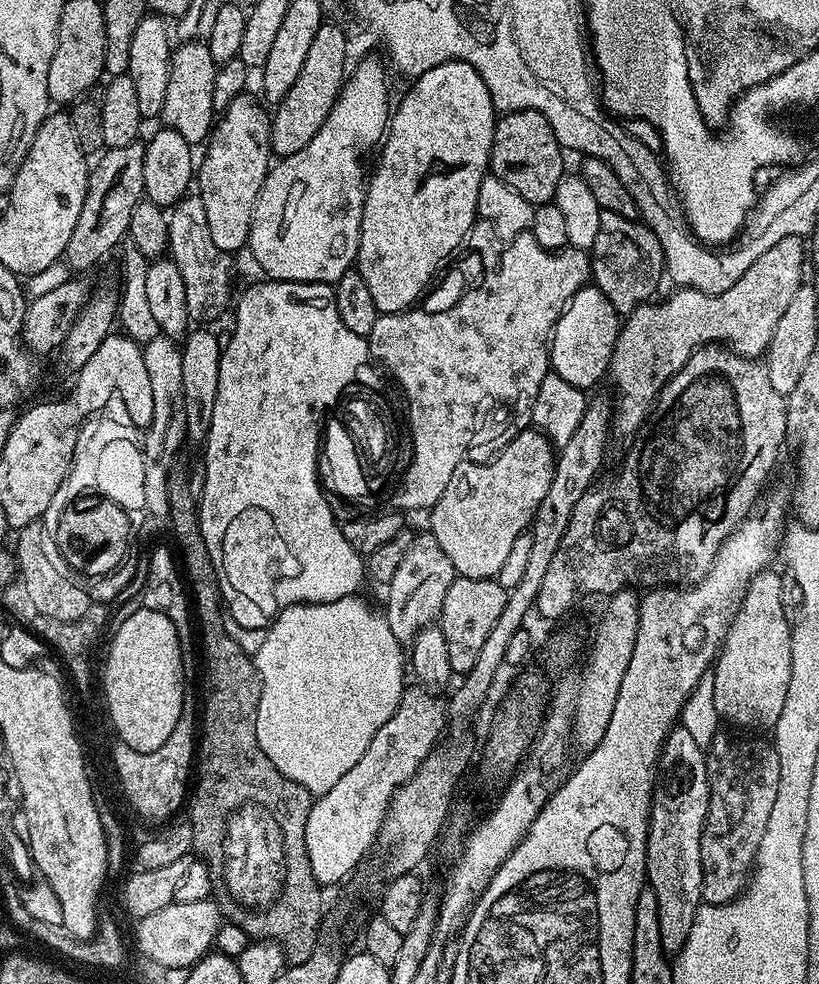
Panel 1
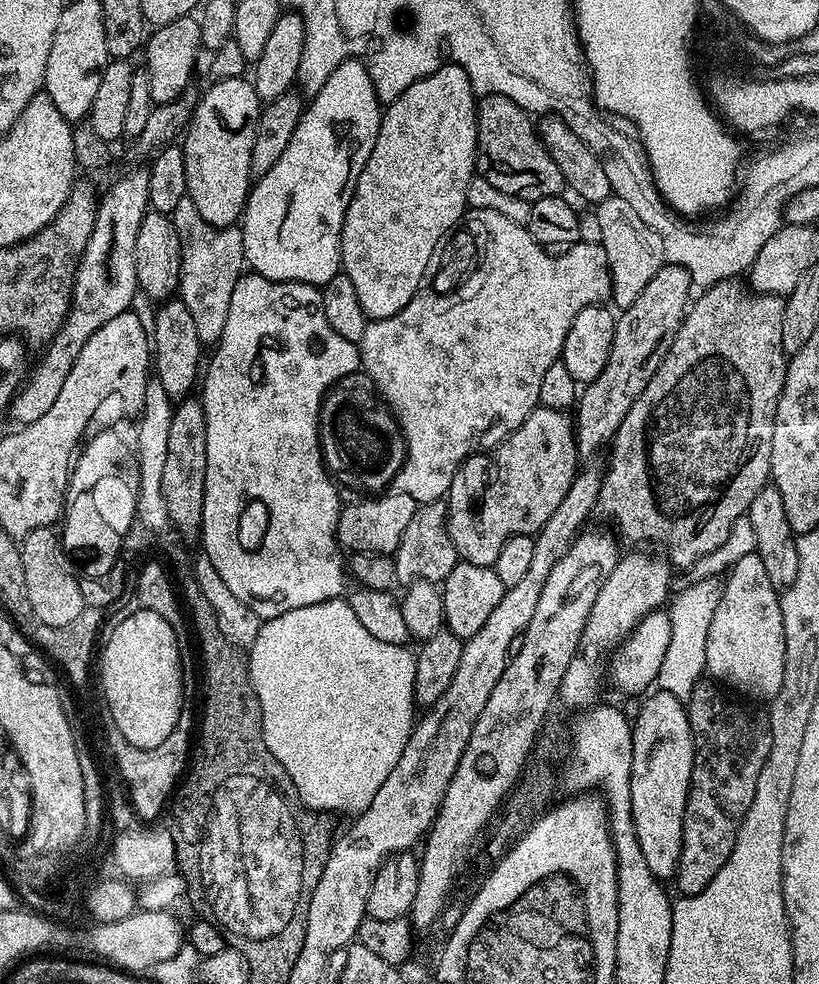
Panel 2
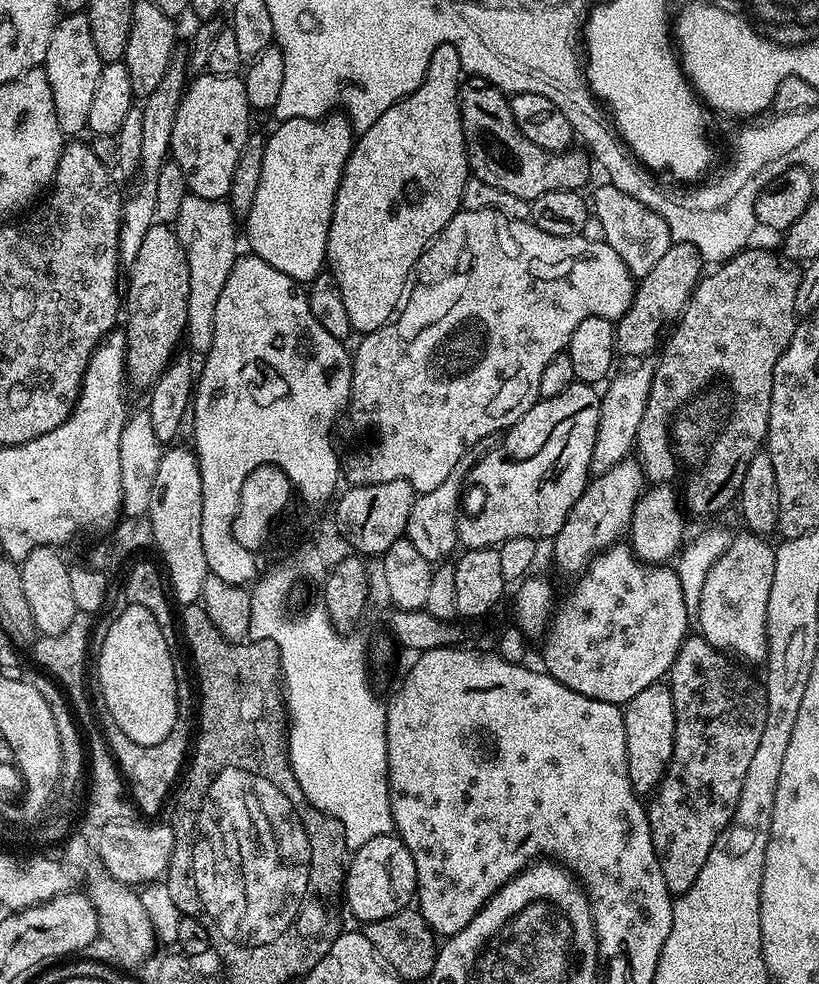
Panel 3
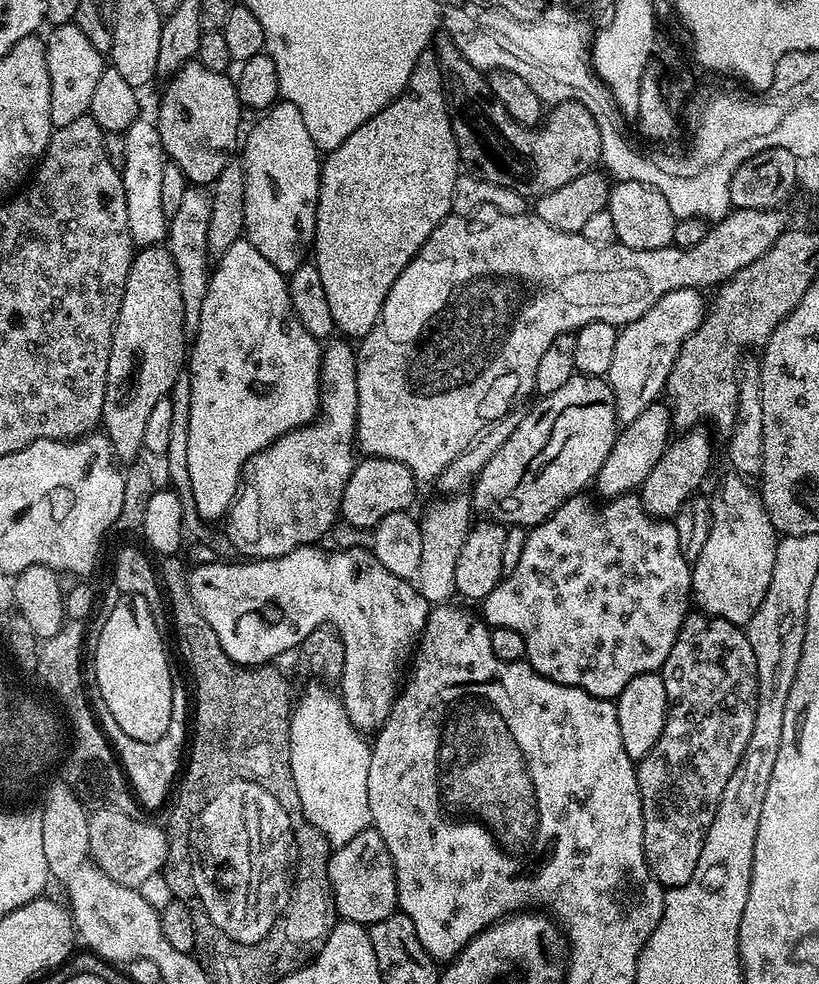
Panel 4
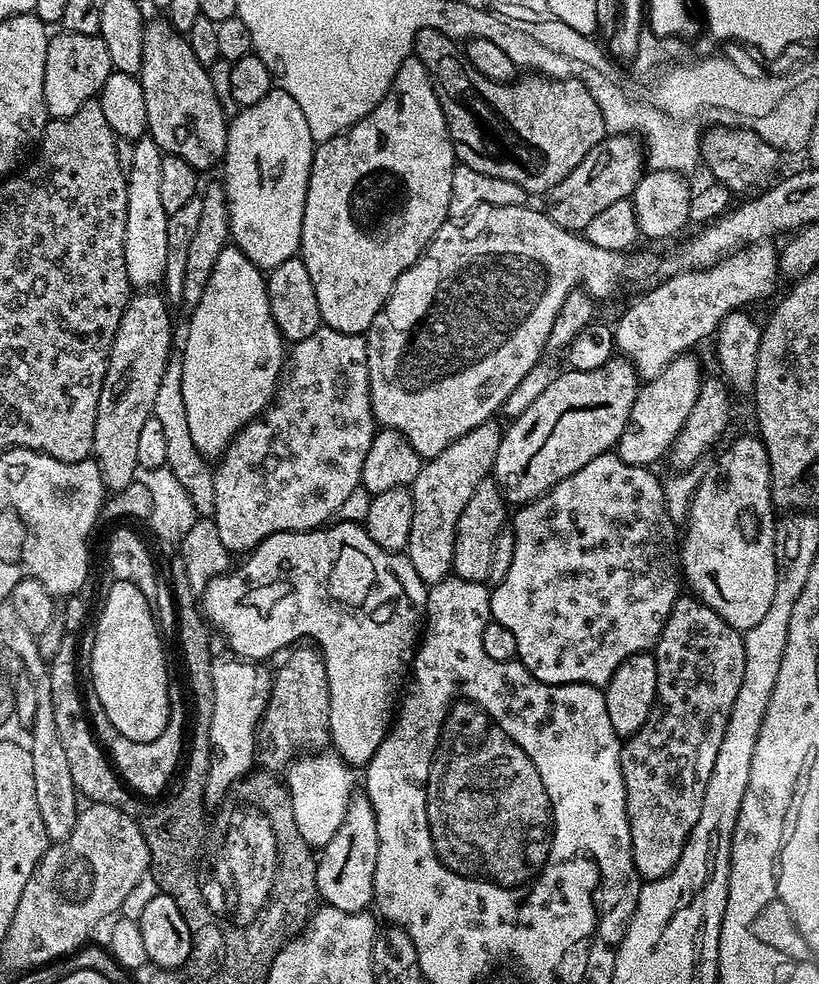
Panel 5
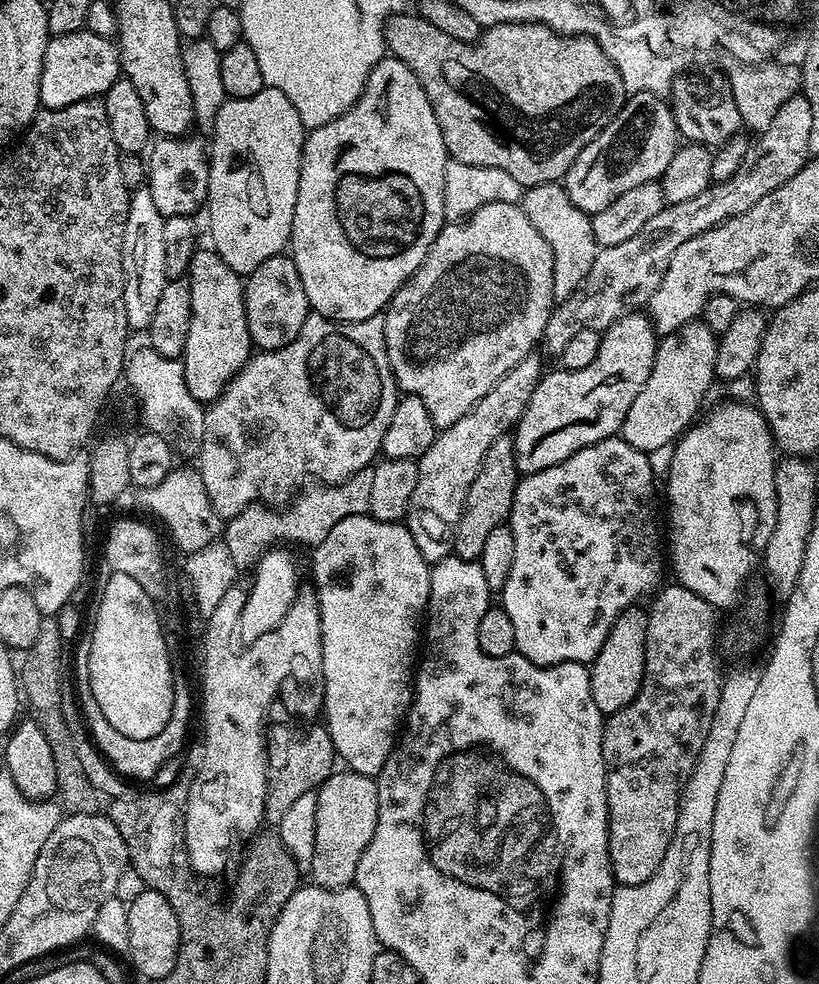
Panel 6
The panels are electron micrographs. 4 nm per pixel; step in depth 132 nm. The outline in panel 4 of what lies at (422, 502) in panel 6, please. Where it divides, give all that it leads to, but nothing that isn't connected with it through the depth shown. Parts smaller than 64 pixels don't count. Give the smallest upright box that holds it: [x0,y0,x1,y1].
[414,494,474,605]

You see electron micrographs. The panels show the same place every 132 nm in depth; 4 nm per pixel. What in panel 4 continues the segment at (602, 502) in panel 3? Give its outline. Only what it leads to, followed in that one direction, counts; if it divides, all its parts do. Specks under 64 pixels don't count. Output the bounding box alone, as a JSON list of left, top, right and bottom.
[594,402,673,498]

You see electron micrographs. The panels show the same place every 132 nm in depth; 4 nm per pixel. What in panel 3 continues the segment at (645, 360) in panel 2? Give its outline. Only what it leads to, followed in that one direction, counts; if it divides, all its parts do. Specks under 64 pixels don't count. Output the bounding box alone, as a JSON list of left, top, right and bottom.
[615,240,706,358]

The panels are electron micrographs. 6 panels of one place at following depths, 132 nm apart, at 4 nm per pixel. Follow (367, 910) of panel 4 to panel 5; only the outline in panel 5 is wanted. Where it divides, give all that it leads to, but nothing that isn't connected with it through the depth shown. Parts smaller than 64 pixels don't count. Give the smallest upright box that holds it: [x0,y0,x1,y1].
[316,795,378,912]

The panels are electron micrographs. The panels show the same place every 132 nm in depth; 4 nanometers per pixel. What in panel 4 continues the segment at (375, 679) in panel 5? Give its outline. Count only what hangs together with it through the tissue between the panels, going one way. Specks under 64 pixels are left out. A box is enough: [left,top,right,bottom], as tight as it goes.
[187,546,429,734]

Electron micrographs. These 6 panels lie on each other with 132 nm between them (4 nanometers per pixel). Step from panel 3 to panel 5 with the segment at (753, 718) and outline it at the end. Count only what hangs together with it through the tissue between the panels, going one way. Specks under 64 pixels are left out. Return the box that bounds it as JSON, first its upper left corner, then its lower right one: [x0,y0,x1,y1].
[620,594,746,881]

